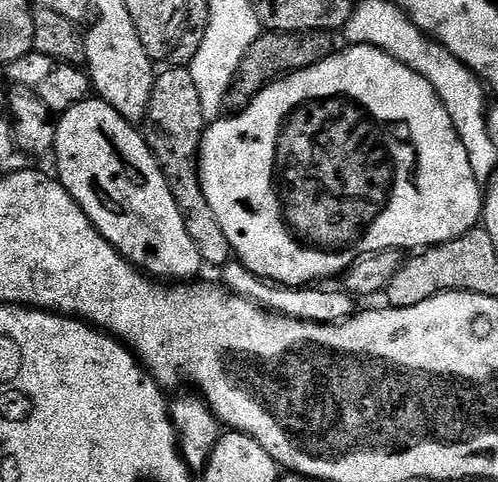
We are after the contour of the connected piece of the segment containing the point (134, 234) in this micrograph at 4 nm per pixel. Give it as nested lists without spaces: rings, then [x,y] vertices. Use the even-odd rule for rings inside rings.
[[[83,100],[60,114],[57,121],[56,157],[55,173],[61,186],[77,200],[99,235],[103,235],[103,239],[107,239],[107,243],[111,243],[119,255],[126,257],[142,273],[165,283],[185,283],[196,278],[193,276],[203,269],[199,247],[195,247],[191,235],[187,235],[183,215],[179,215],[179,207],[167,187],[163,171],[157,166],[142,130],[134,122],[119,115],[119,111],[112,109],[106,101]]]

